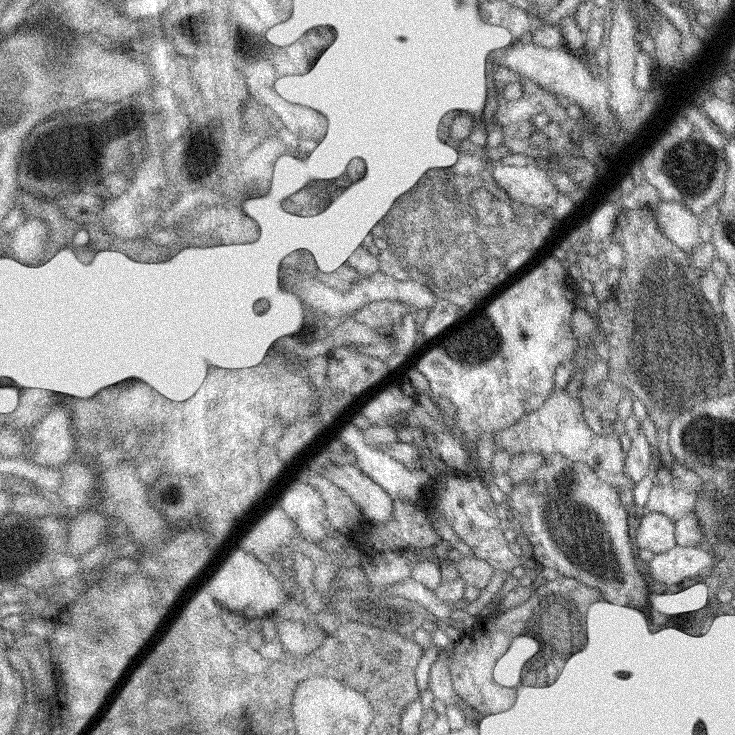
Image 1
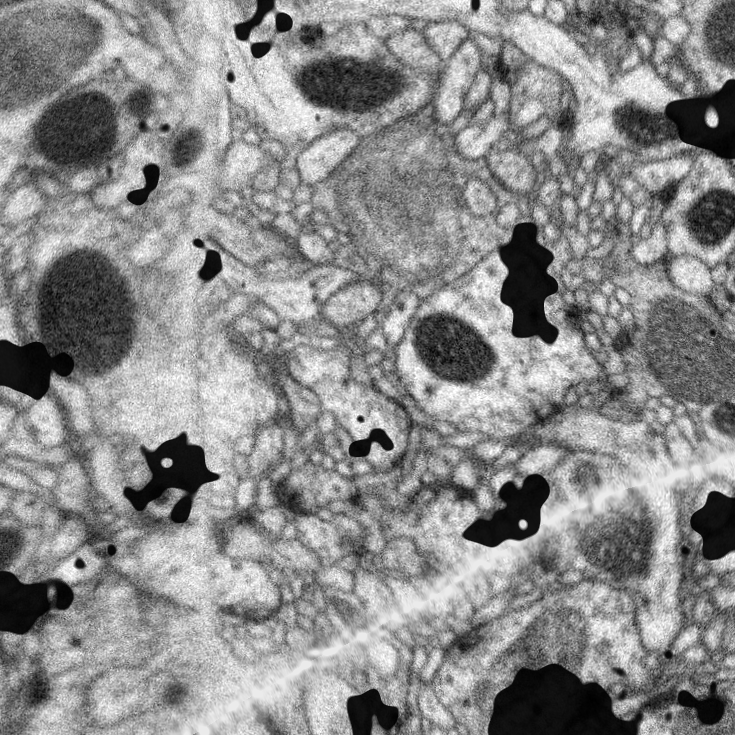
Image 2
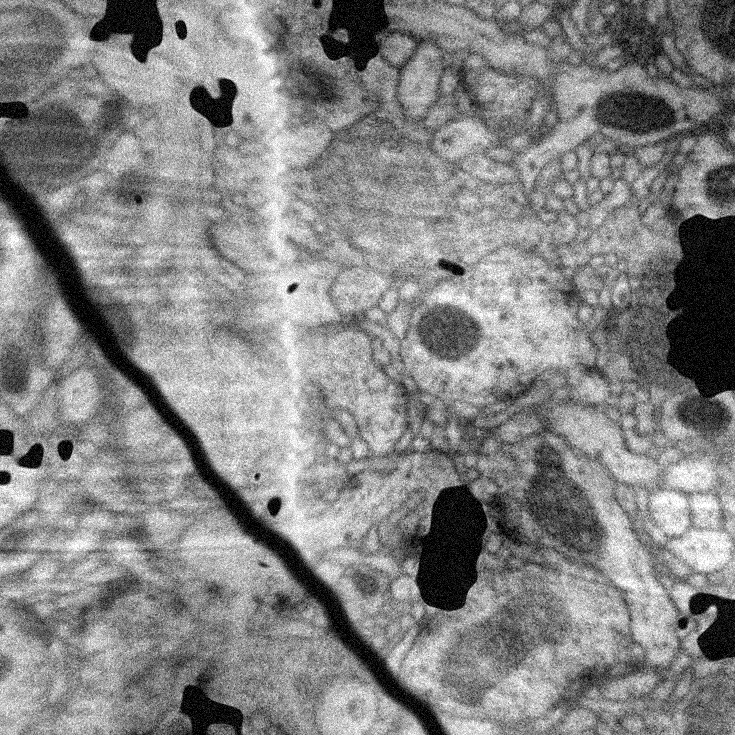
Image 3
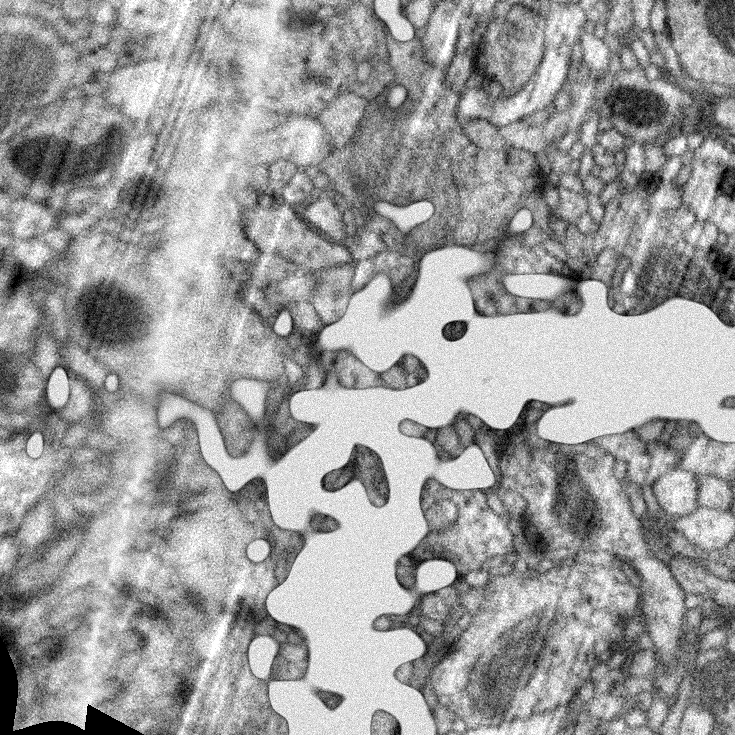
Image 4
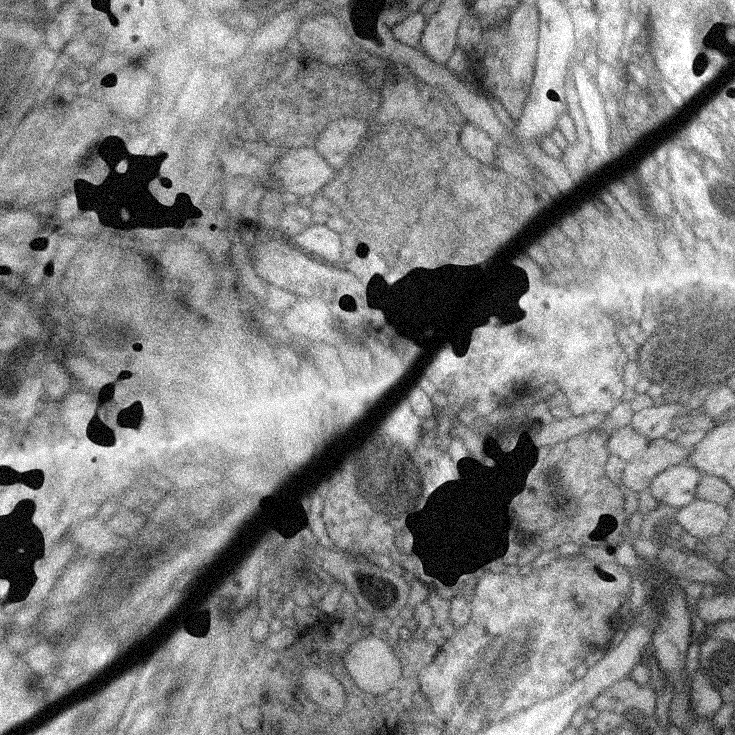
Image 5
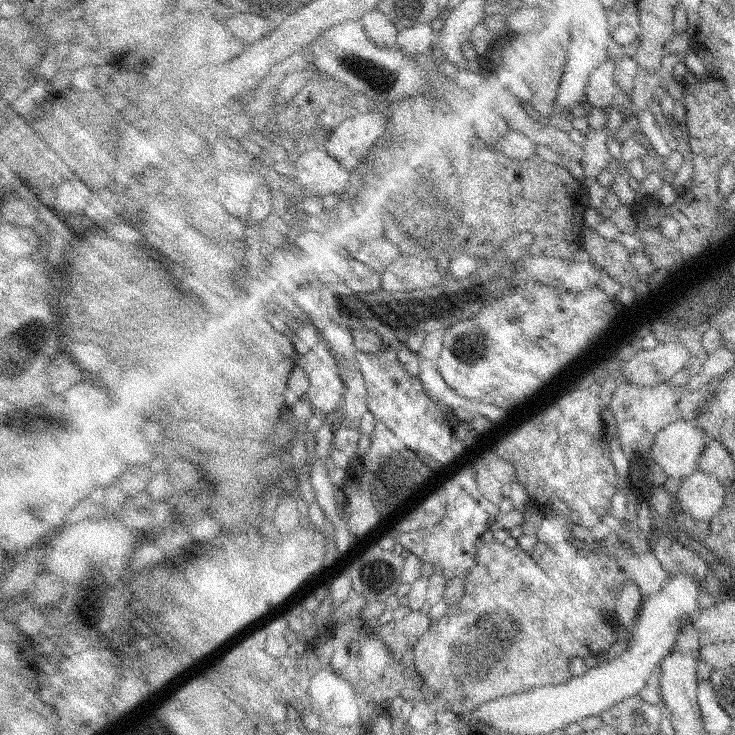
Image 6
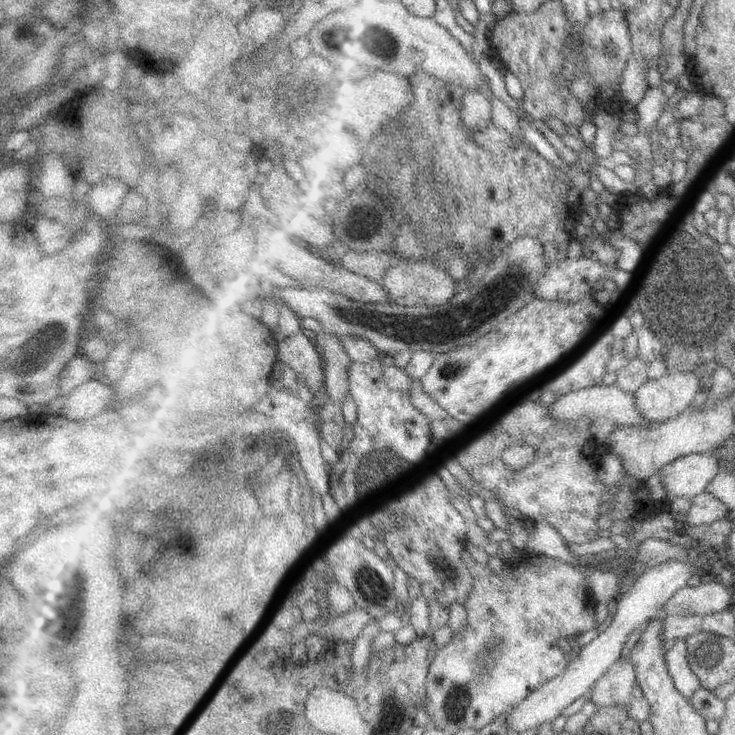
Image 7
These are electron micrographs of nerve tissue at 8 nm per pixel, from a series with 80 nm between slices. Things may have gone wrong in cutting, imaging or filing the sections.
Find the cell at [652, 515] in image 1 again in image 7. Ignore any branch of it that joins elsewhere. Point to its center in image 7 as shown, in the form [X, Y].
[689, 476]

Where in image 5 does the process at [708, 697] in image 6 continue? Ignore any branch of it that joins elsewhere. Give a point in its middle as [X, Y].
[707, 699]

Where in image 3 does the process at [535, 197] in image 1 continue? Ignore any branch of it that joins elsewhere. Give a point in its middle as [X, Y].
[492, 172]

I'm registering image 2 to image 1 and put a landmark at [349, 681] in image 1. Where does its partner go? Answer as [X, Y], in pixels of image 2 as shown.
[349, 672]

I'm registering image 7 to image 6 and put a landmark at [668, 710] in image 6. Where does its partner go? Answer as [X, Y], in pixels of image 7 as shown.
[641, 677]

